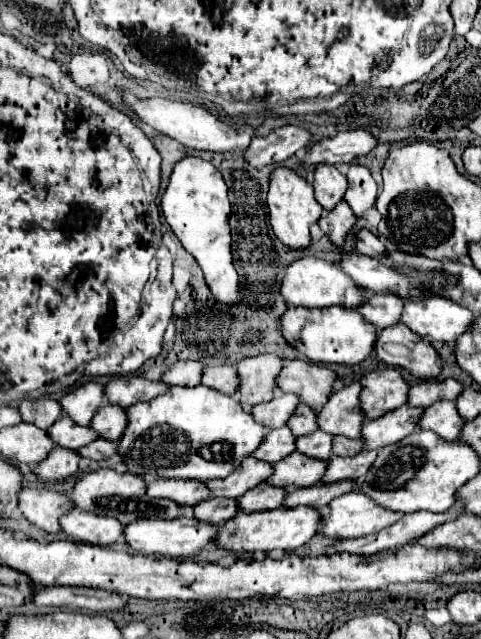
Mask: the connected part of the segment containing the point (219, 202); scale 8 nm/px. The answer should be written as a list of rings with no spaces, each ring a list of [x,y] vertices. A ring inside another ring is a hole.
[[[187,156],[181,162],[177,162],[169,186],[163,194],[161,208],[173,234],[179,238],[183,248],[197,260],[197,264],[205,272],[213,296],[223,304],[237,302],[239,276],[231,256],[231,228],[229,228],[231,204],[227,198],[227,184],[217,172],[217,168],[211,162],[195,156]]]

